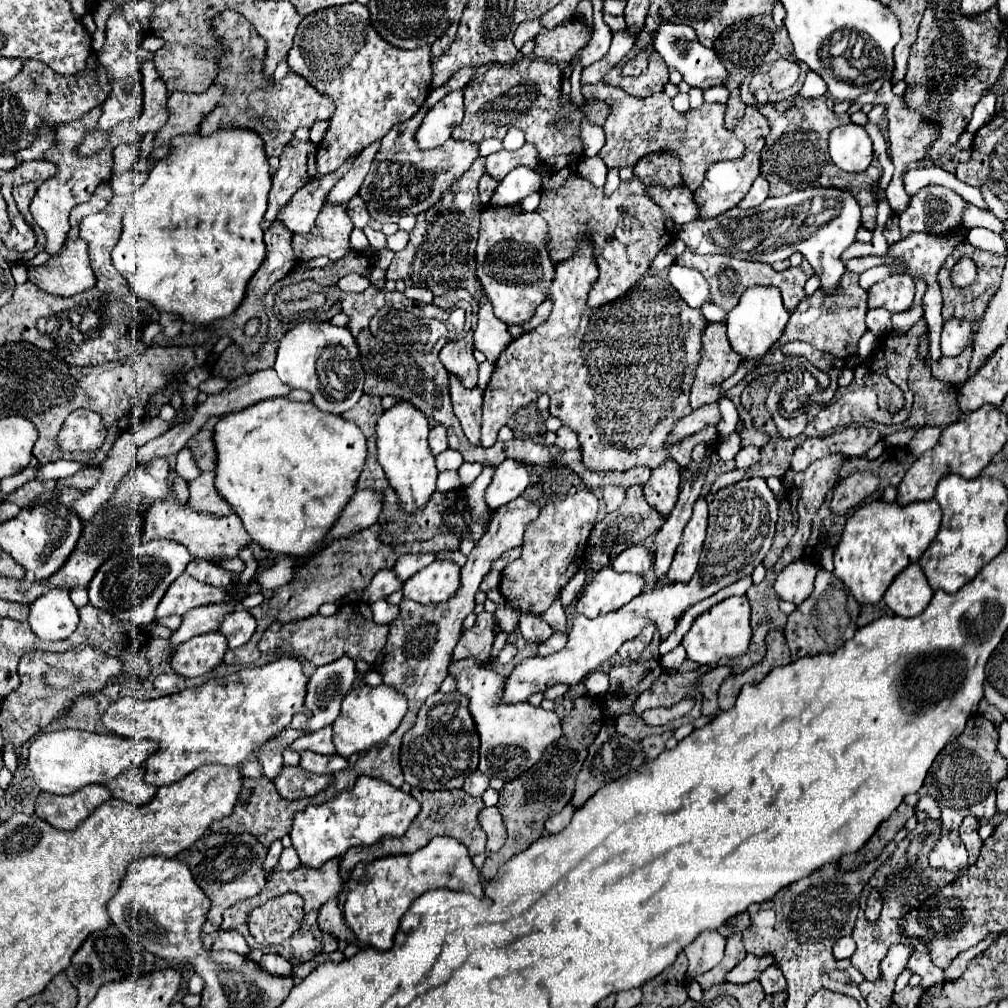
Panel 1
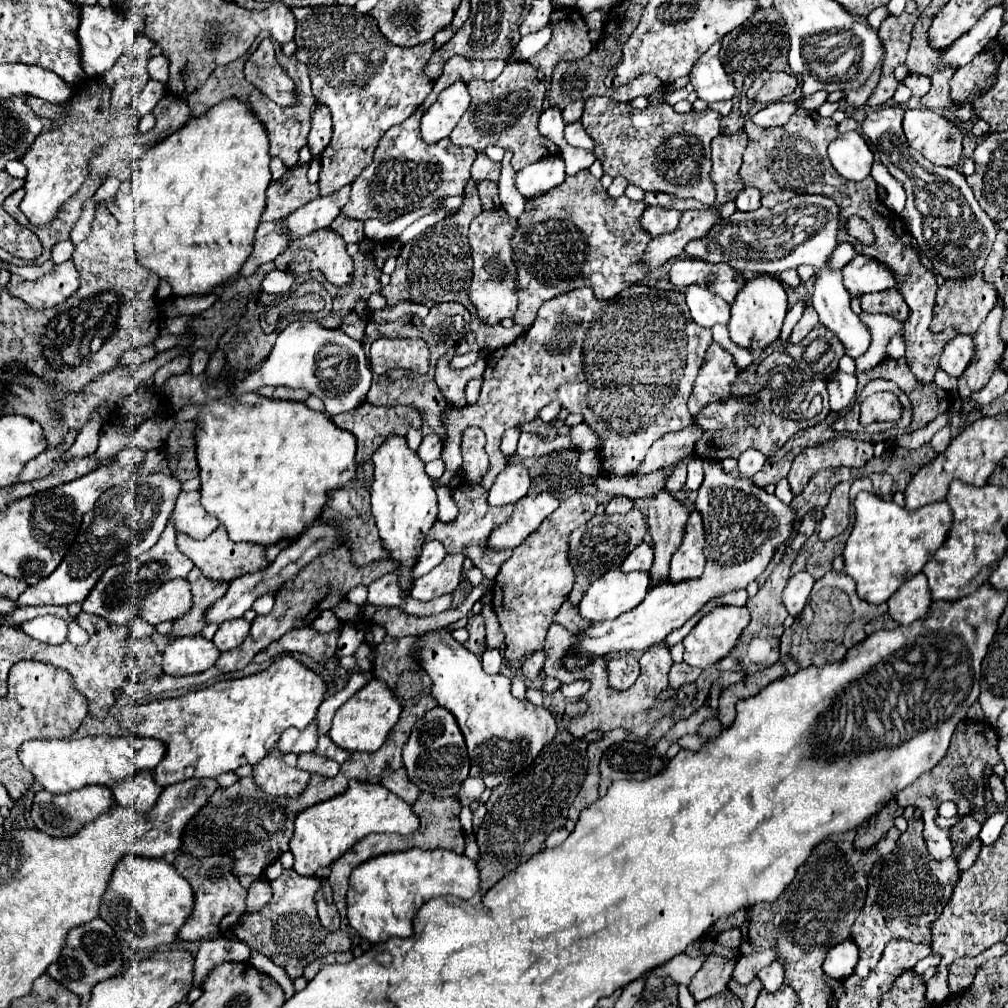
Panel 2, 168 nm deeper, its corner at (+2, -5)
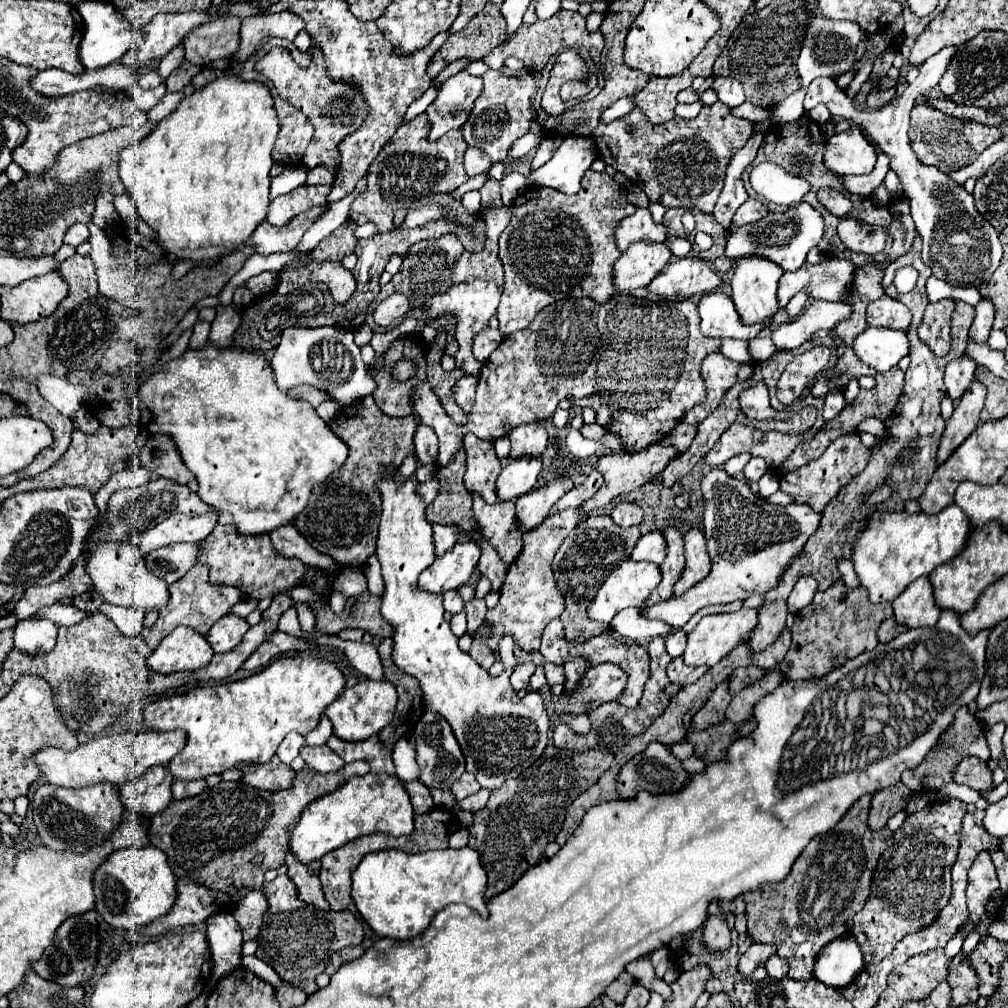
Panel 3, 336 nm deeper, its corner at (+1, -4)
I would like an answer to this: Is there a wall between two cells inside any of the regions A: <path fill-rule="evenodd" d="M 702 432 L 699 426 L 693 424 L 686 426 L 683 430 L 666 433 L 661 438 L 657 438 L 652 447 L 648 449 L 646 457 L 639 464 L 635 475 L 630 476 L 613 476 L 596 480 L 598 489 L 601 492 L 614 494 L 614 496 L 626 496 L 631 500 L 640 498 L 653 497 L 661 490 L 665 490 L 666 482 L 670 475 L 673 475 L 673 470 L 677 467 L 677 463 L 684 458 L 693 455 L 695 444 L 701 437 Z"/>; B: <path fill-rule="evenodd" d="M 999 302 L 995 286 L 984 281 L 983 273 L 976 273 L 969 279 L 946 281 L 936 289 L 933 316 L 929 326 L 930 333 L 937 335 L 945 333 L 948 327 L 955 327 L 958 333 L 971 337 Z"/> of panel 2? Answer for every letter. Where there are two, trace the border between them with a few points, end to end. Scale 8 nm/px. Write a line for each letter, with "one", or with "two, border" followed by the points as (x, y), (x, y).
A: two, border (676, 464), (668, 464), (665, 467), (648, 473), (635, 475)
B: one

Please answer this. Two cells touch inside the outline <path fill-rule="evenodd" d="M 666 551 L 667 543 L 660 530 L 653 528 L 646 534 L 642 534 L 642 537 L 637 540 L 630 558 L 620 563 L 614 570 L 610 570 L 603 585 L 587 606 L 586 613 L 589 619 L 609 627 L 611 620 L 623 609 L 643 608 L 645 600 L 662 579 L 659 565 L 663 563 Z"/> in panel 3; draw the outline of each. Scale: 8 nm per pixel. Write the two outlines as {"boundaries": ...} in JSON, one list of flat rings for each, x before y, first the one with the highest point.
{"boundaries":[[[653,528,637,540,630,559,632,561,648,561,661,565,666,557,667,543,660,530]],[[628,559,620,563,614,570,610,570,610,574,606,576,601,588,597,590,593,600,587,606,586,613,592,621,600,622,600,624,609,627,611,620,622,612,623,609,628,608,643,608,645,600,649,594,653,592,655,587,661,581,661,572,658,565,648,561,632,561]]]}

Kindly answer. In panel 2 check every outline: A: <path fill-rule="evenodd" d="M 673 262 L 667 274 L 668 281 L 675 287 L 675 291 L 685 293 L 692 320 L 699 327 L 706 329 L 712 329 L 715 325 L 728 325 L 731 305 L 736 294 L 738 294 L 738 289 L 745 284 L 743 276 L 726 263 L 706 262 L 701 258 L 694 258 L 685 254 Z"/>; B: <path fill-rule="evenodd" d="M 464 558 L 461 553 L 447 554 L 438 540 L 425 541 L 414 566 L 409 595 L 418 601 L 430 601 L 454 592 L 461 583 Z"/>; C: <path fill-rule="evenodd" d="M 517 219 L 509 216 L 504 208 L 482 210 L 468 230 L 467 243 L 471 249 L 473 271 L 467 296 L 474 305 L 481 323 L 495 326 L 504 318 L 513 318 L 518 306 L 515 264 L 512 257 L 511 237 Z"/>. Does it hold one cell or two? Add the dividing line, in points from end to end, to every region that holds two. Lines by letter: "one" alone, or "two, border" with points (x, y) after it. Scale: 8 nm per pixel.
A: two, border (685, 292), (693, 284), (701, 285), (719, 295), (730, 305)
B: two, border (447, 554), (429, 571), (415, 579)
C: one

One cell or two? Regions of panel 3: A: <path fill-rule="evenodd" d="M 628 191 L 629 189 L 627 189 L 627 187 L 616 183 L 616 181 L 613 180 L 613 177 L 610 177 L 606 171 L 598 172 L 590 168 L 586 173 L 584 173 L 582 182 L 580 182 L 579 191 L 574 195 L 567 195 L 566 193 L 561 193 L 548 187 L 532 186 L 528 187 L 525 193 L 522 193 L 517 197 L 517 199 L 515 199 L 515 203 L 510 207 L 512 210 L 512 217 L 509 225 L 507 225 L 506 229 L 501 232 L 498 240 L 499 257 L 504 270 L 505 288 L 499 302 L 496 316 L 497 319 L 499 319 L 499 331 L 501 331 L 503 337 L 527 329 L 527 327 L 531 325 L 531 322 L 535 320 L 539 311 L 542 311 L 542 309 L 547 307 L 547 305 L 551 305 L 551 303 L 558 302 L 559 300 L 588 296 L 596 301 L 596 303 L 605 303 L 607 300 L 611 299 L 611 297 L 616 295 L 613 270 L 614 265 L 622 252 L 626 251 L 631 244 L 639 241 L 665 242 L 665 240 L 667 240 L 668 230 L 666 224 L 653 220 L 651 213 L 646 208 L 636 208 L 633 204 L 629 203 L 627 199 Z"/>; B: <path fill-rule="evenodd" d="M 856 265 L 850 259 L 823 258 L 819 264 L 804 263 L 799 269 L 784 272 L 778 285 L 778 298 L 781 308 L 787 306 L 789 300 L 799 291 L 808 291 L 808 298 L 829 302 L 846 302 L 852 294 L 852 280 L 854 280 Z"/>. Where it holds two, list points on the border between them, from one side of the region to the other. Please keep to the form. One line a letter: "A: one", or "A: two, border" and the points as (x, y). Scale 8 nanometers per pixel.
A: two, border (636, 208), (631, 214), (624, 217), (615, 228), (616, 246), (621, 252)
B: one

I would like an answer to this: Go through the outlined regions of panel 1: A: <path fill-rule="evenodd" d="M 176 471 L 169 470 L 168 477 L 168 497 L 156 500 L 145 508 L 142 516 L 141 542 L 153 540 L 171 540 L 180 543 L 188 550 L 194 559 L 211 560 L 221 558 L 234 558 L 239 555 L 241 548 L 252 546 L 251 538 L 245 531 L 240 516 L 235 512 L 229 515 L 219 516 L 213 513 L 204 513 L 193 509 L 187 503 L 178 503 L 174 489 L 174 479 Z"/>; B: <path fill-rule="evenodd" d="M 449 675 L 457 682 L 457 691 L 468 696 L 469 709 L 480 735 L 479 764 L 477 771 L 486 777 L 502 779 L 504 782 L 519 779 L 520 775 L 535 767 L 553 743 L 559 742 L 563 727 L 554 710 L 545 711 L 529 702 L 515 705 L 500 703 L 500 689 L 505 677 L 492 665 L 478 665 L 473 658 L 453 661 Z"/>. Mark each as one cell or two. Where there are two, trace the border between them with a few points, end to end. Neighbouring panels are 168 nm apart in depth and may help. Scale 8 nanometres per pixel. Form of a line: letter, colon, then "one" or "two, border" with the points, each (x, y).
A: one
B: one

